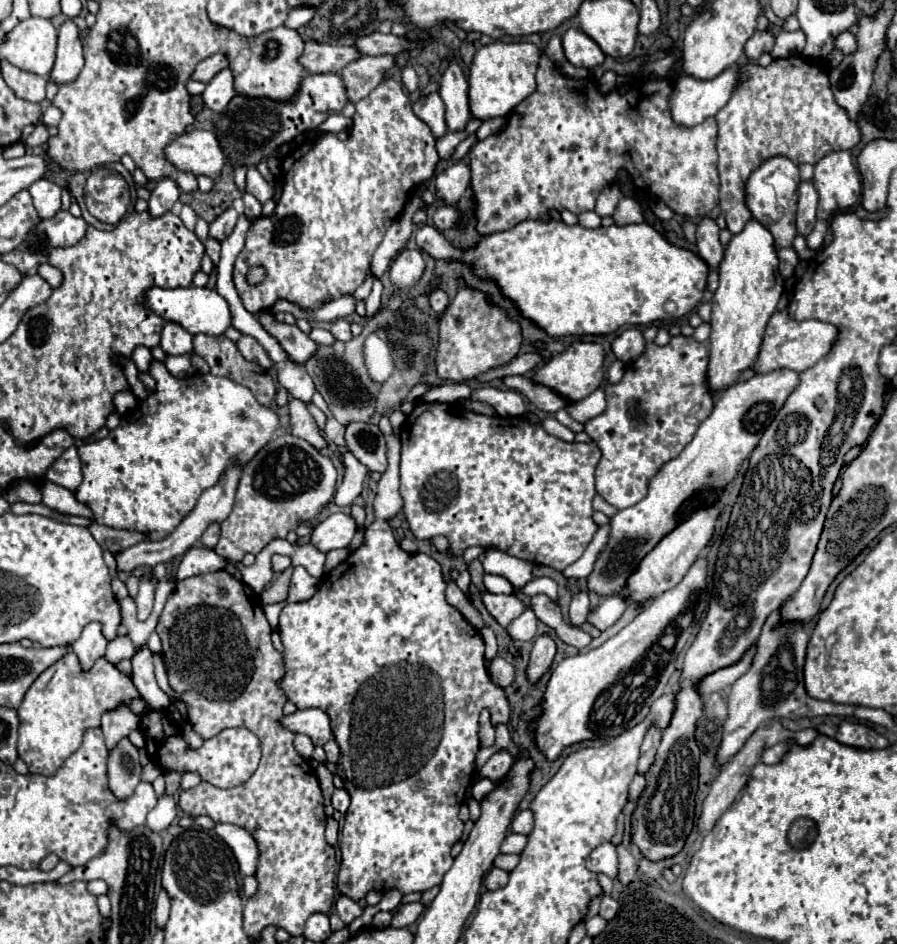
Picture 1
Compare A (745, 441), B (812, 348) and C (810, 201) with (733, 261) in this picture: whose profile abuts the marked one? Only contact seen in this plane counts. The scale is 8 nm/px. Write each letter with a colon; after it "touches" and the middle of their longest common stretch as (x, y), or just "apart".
A: touches (727, 388)
B: touches (762, 337)
C: apart

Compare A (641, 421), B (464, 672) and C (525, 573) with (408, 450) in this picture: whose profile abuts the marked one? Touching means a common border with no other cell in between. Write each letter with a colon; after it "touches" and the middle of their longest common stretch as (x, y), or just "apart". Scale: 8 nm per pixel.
A: touches (597, 464)
B: touches (398, 475)
C: touches (511, 555)

